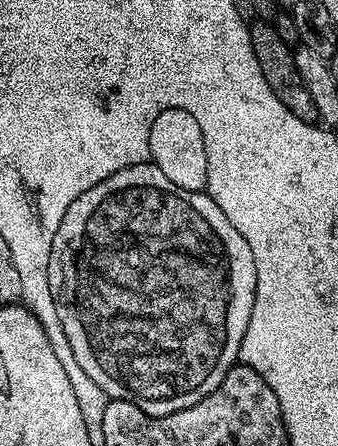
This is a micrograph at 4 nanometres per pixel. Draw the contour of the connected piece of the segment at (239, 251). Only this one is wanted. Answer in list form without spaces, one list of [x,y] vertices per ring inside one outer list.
[[[152,162],[129,165],[129,169],[121,169],[109,177],[105,177],[105,181],[85,189],[85,193],[81,193],[81,197],[77,197],[77,201],[73,201],[69,205],[65,217],[61,217],[61,229],[57,229],[57,237],[53,237],[53,253],[49,253],[49,273],[47,276],[49,277],[49,293],[53,293],[53,301],[57,305],[57,317],[61,317],[61,325],[65,325],[65,337],[69,337],[69,349],[73,349],[73,357],[77,357],[77,365],[81,365],[81,369],[85,369],[86,375],[93,381],[97,381],[97,385],[101,385],[101,389],[105,389],[105,393],[111,399],[129,401],[133,405],[137,405],[137,409],[153,416],[168,415],[169,413],[177,413],[181,409],[189,409],[189,405],[197,405],[197,401],[201,401],[201,397],[209,397],[209,393],[213,393],[213,389],[217,389],[217,385],[221,385],[225,373],[229,373],[229,369],[236,366],[241,341],[245,337],[245,329],[249,325],[249,317],[253,313],[253,301],[257,293],[257,265],[253,265],[253,249],[249,249],[249,241],[245,241],[245,237],[241,237],[241,233],[237,233],[237,229],[233,229],[229,217],[225,217],[225,213],[221,213],[221,209],[217,209],[217,201],[203,191],[190,191],[189,189],[181,189],[181,185],[173,185],[173,181],[169,181],[169,177],[165,177],[165,173],[161,173],[161,169],[157,169]]]

